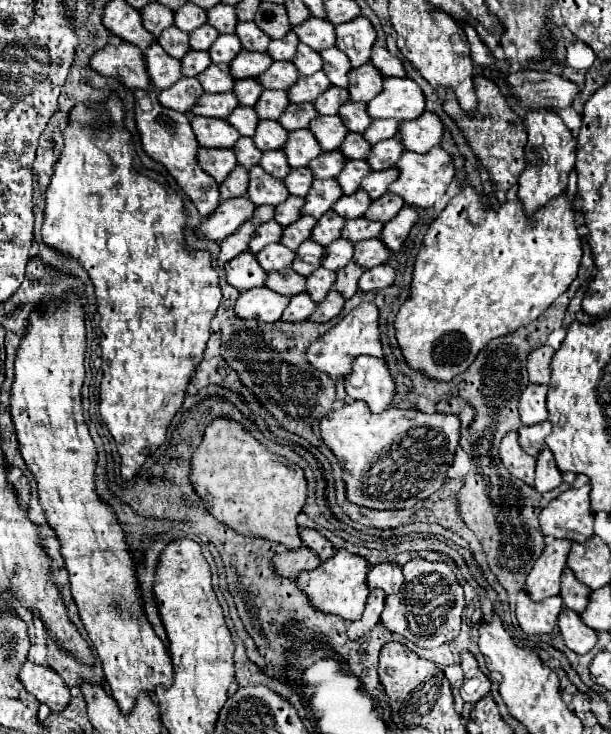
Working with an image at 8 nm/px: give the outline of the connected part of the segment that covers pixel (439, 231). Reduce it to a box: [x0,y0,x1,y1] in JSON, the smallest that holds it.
[395,184,583,380]

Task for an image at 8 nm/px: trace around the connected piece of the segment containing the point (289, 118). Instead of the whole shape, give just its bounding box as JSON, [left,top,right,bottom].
[279,104,319,132]

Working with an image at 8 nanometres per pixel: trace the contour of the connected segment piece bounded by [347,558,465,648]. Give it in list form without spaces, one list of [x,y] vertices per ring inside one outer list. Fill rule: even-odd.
[[[413,558],[403,566],[403,574],[405,574],[403,590],[391,594],[387,600],[383,590],[377,588],[371,590],[363,616],[347,624],[347,634],[351,640],[357,640],[365,632],[369,632],[379,622],[379,616],[383,626],[387,626],[387,630],[403,634],[409,642],[421,648],[437,648],[459,634],[465,598],[463,588],[457,582],[451,566],[447,562],[429,562],[425,558]]]

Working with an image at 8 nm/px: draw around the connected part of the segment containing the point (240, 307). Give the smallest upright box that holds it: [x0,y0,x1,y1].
[235,286,289,322]

